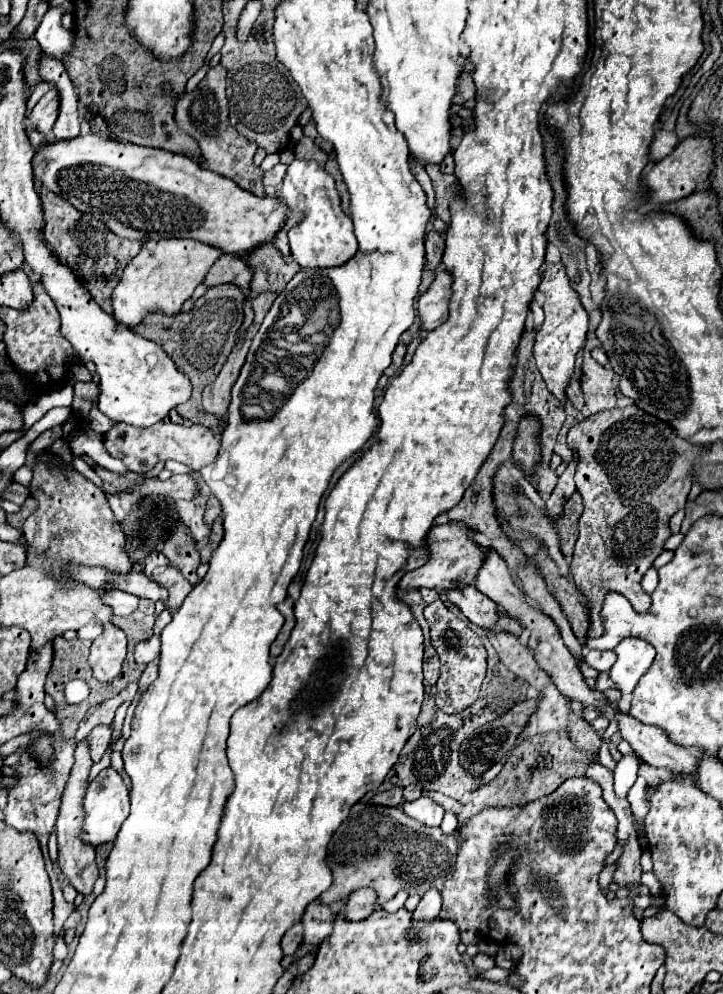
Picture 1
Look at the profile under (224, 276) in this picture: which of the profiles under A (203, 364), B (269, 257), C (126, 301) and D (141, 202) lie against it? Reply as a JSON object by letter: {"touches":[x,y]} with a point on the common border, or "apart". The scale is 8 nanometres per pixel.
{"A":{"touches":[242,303]},"B":{"touches":[252,275]},"C":{"touches":[212,267]},"D":{"touches":[234,253]}}

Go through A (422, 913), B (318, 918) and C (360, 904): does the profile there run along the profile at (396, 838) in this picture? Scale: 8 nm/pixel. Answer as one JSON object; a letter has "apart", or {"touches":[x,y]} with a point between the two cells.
{"A":{"touches":[431,887]},"B":{"touches":[327,903]},"C":{"touches":[364,887]}}

